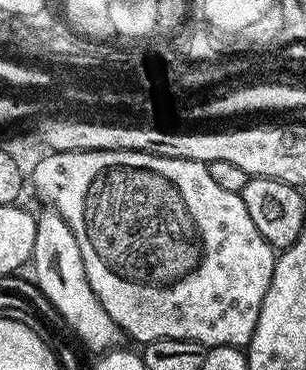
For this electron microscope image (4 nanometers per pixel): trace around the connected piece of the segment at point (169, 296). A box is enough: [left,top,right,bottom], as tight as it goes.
[32,151,277,348]

